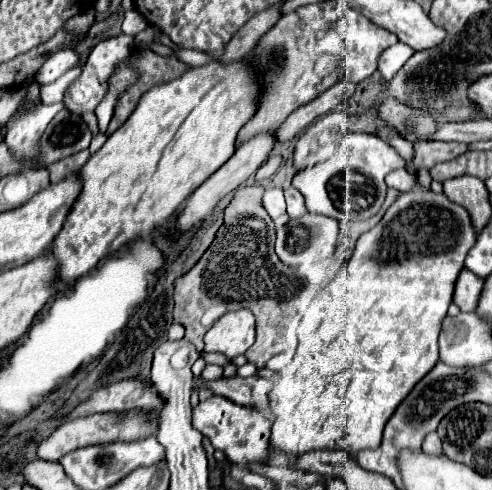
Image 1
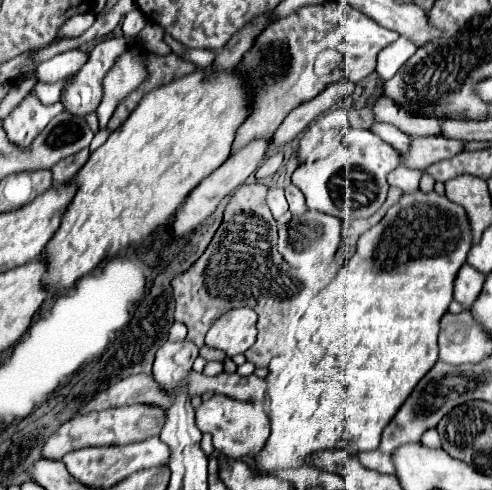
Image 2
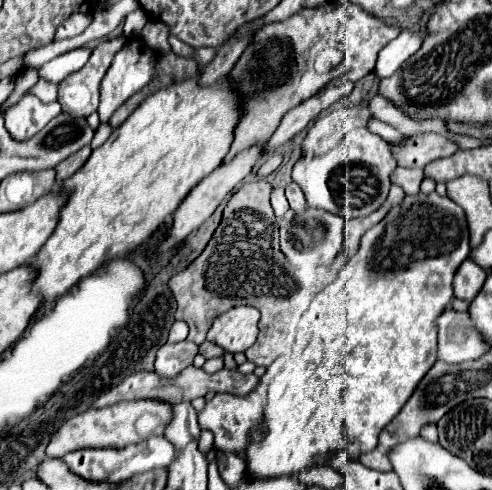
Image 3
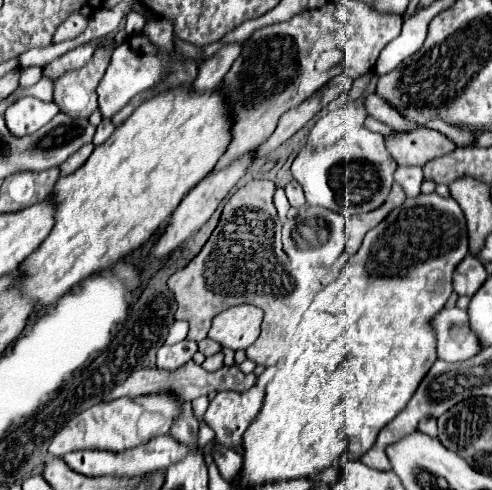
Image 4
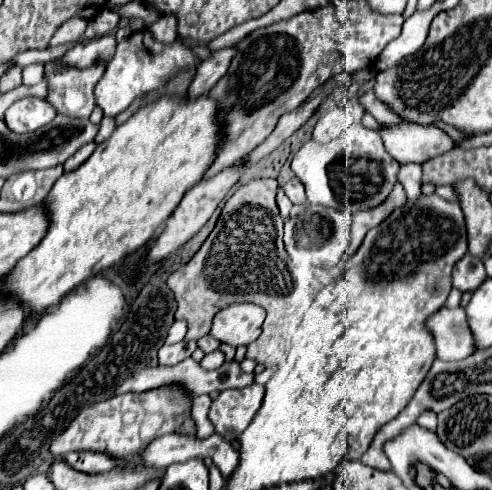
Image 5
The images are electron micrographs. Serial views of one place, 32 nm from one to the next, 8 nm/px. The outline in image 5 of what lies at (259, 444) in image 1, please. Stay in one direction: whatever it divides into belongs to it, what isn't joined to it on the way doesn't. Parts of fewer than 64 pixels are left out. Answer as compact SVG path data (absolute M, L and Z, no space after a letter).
M252 384L244 390L224 390L212 400L208 418L214 424L214 430L224 436L230 444L238 442L238 436L256 416L264 398L264 386Z

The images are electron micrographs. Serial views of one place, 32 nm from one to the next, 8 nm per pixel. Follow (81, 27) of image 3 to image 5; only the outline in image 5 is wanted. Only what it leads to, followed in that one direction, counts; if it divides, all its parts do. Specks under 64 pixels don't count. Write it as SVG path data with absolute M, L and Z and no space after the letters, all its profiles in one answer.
M72 16L72 20L66 20L66 22L56 30L56 34L54 34L52 40L50 40L50 46L58 46L58 44L64 44L64 42L74 42L74 40L78 40L78 38L84 34L86 24L88 24L88 22L86 22L84 18Z

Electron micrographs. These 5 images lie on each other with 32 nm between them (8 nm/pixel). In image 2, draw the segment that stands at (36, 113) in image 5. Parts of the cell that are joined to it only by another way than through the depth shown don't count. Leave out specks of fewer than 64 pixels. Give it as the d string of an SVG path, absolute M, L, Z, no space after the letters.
M28 96L28 100L22 100L22 104L4 120L4 130L8 132L8 140L16 144L18 148L28 148L32 140L46 128L46 124L62 112L62 104L50 104L44 106L34 96Z

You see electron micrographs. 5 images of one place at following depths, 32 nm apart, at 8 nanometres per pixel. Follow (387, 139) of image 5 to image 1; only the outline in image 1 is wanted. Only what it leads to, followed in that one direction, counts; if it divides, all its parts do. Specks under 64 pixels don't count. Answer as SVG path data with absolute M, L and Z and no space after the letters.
M416 142L414 144L414 166L416 168L432 168L440 162L454 160L468 152L468 144L458 142Z

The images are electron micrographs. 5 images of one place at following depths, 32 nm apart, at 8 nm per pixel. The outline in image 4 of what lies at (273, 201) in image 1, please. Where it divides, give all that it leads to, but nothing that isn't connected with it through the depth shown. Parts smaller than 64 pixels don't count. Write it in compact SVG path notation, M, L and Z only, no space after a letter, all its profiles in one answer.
M276 188L276 192L274 192L274 206L278 210L278 216L286 218L286 212L290 210L290 204L288 204L286 194L284 194L284 188Z

